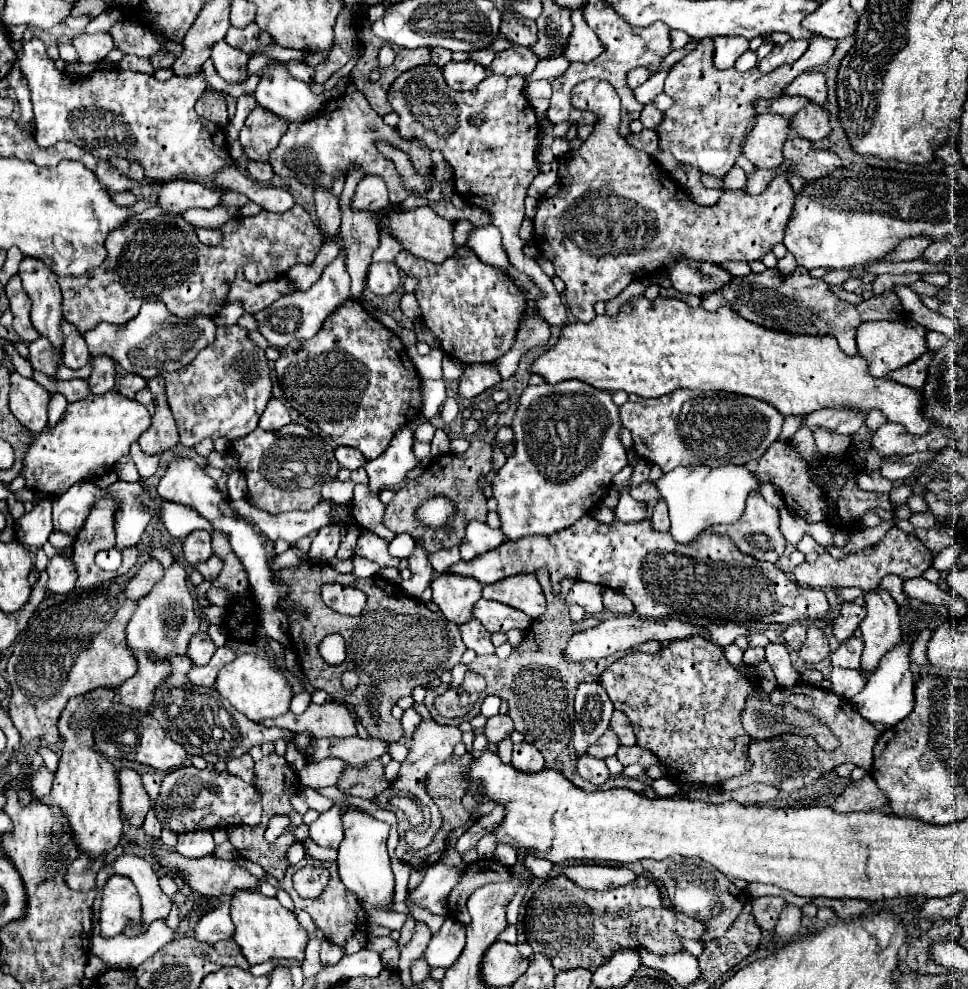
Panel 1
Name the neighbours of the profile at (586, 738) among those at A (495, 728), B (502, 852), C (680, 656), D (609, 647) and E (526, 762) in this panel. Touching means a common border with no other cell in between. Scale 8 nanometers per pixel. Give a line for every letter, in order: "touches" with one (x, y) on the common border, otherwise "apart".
A: apart
B: apart
C: touches (607, 695)
D: apart
E: apart

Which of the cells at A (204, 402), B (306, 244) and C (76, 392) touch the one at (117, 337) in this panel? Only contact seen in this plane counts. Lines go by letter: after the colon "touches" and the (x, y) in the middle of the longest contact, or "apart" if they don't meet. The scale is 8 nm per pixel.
A: touches (194, 357)
B: touches (139, 310)
C: apart

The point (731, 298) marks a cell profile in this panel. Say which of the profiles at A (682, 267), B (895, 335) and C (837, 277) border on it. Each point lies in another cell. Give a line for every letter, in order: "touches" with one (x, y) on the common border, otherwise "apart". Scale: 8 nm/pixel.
A: touches (716, 289)
B: touches (869, 321)
C: touches (824, 281)

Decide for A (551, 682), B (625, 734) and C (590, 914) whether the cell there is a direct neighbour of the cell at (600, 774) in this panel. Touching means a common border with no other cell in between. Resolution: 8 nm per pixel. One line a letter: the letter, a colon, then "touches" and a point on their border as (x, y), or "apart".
A: touches (579, 774)
B: apart
C: apart

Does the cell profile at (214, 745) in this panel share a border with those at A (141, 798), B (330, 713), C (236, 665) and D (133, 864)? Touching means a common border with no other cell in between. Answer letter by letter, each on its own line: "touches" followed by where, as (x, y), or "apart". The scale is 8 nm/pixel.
A: apart
B: touches (267, 726)
C: touches (234, 707)
D: apart

